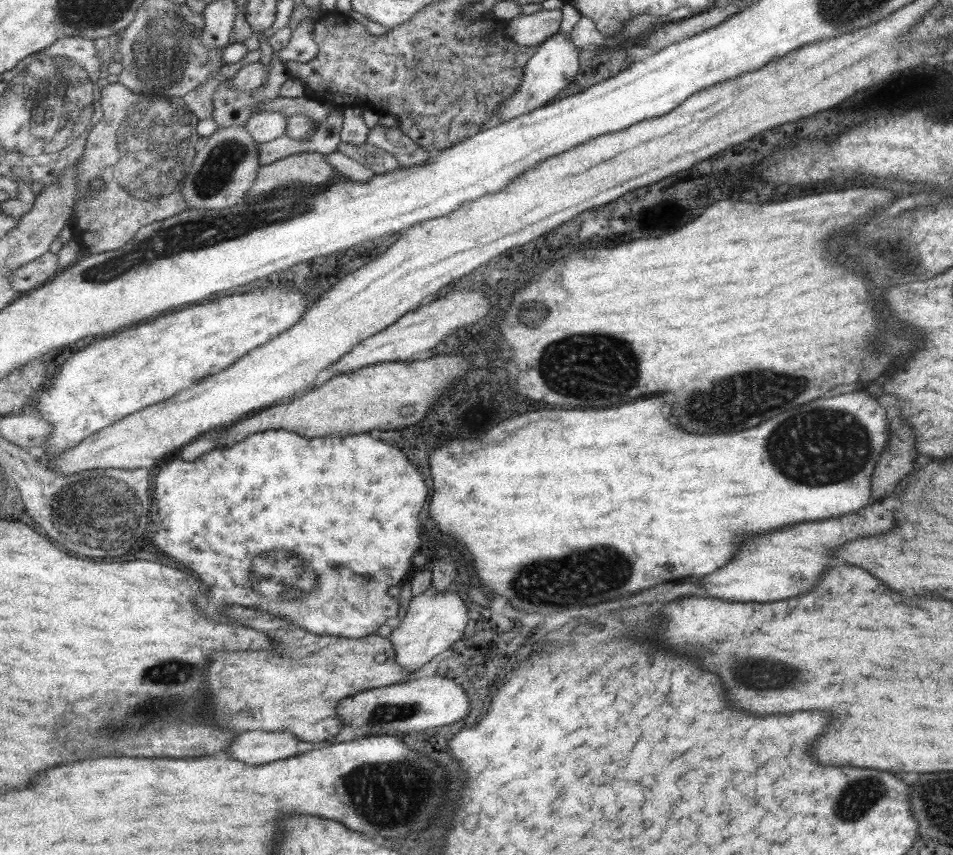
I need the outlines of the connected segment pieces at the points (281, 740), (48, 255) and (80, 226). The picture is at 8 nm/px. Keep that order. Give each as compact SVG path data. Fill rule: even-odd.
M290 730L285 732L245 732L237 736L223 752L251 766L263 766L297 755L299 740Z
M46 252L41 258L14 270L12 285L25 295L47 284L60 271L57 253Z
M118 82L101 90L101 115L89 134L84 156L79 162L79 196L73 228L75 240L80 246L92 254L117 250L126 246L144 226L171 218L190 208L184 197L184 185L198 154L197 142L203 139L197 134L199 120L182 97L151 99ZM95 178L104 181L102 190L91 189L91 182Z

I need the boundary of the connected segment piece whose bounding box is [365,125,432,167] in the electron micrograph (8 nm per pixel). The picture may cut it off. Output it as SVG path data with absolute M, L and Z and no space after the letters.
M377 125L369 130L366 141L392 155L401 167L425 164L432 155L399 126Z

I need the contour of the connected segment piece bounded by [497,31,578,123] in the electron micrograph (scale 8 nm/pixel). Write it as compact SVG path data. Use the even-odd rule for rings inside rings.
M560 31L557 34L547 38L543 45L538 47L538 52L535 57L527 63L525 79L521 89L517 91L515 96L509 100L502 102L498 108L499 122L513 120L522 114L530 113L532 110L537 110L542 106L547 105L549 102L556 100L563 95L563 88L575 78L577 74L577 52L578 50L573 47L569 35L565 36Z

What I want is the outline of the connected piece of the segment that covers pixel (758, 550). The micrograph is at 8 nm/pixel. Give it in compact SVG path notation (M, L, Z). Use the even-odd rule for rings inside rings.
M873 504L837 518L785 525L767 534L743 538L732 552L733 556L720 569L699 577L699 586L705 594L725 602L765 602L765 598L767 602L773 602L791 598L807 592L815 584L819 572L825 568L825 558L829 558L833 548L859 536L887 532L891 522L891 512L881 504Z

